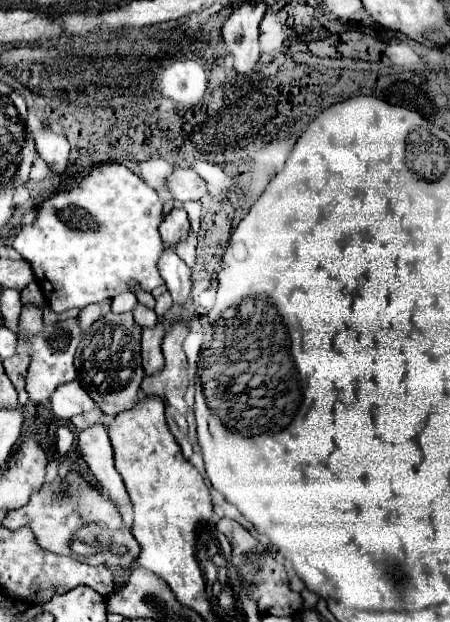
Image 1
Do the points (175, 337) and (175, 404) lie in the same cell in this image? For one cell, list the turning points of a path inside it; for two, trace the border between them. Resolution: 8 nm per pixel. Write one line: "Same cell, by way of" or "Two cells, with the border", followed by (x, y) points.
Same cell, by way of (175, 370)

